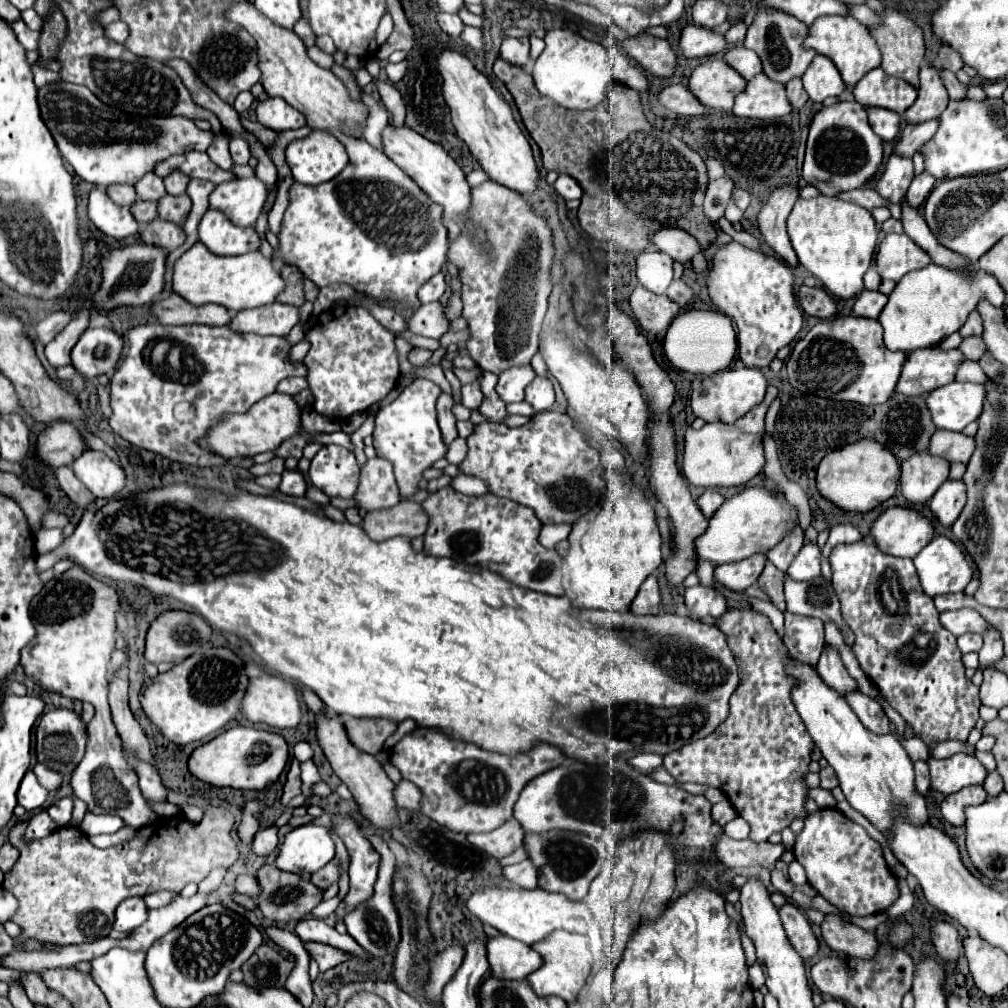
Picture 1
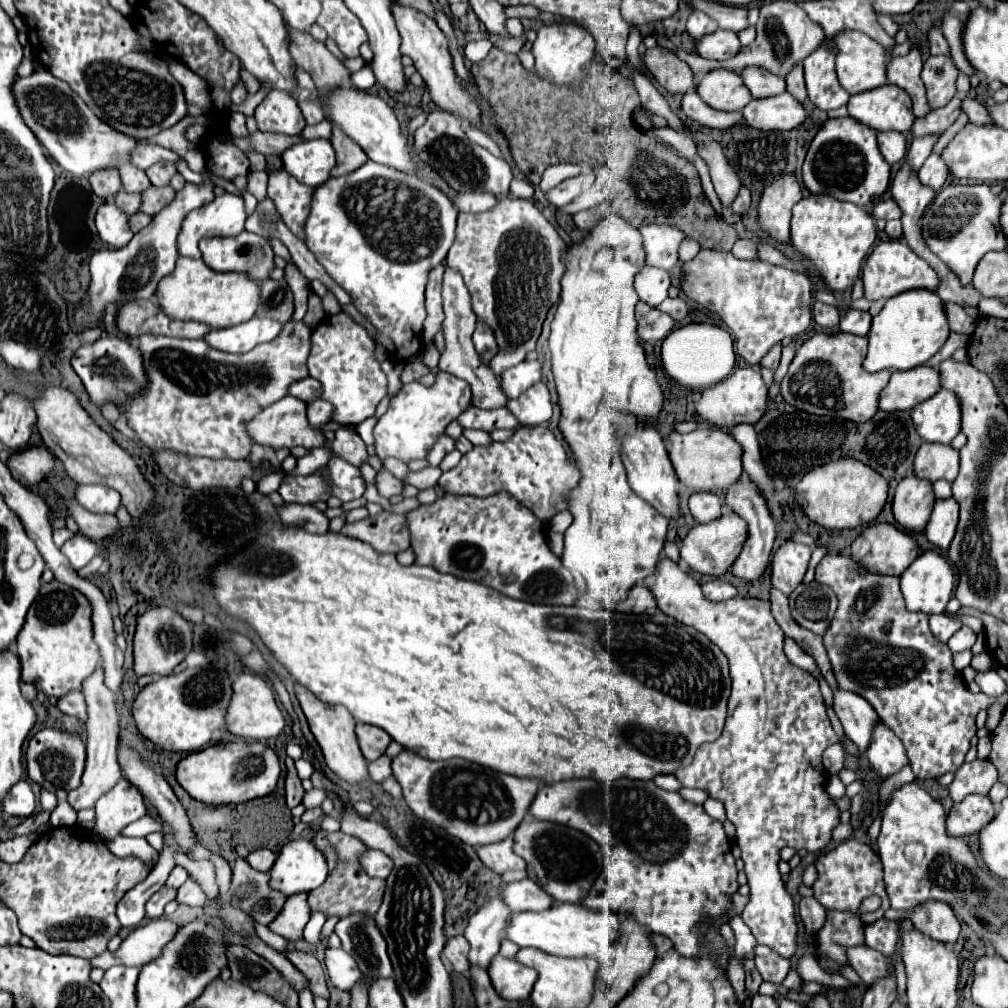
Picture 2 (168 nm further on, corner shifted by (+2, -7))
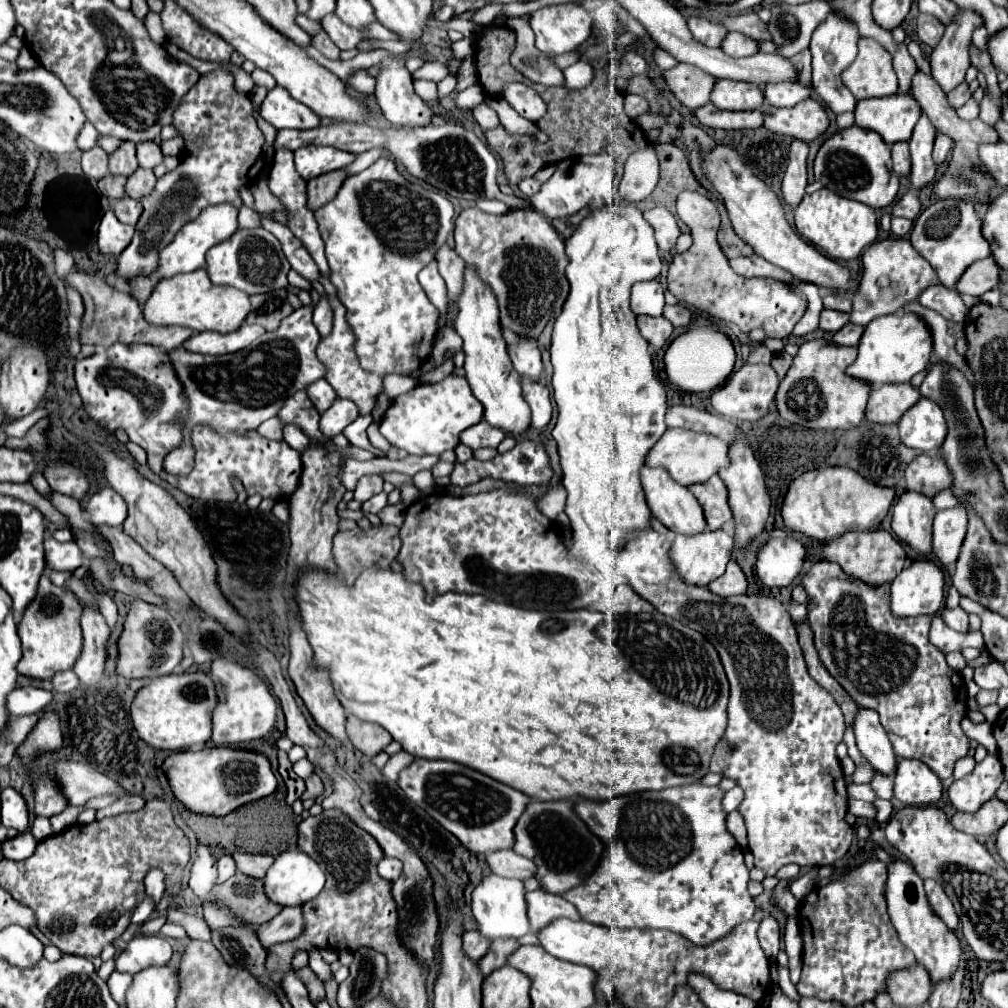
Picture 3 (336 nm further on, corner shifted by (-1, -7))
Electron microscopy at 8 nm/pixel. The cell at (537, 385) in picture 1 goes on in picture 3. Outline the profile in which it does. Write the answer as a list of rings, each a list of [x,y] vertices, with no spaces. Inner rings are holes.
[[[523,383],[523,399],[531,407],[531,427],[543,429],[553,415],[549,389],[541,383]]]

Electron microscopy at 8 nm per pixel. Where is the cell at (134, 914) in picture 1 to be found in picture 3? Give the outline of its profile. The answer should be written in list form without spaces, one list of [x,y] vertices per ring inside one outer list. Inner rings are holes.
[[[145,895],[145,899],[135,905],[131,921],[133,921],[133,923],[143,923],[143,921],[149,919],[149,915],[151,915],[153,911],[155,911],[155,903],[153,903],[153,899],[151,899],[149,895]]]

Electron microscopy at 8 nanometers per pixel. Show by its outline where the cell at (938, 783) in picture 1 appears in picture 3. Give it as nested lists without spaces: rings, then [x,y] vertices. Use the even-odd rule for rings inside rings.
[[[987,755],[981,763],[975,765],[975,769],[959,779],[953,781],[947,789],[947,795],[957,811],[973,813],[983,803],[995,797],[995,791],[1003,783],[1003,767],[999,763],[997,755]]]

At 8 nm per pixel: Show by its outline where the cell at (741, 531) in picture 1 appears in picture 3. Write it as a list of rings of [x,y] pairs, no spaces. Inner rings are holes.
[[[707,531],[699,535],[675,535],[671,545],[671,559],[679,571],[679,575],[685,579],[685,583],[693,585],[709,585],[713,579],[721,577],[725,573],[725,567],[733,553],[733,535],[727,531]]]

